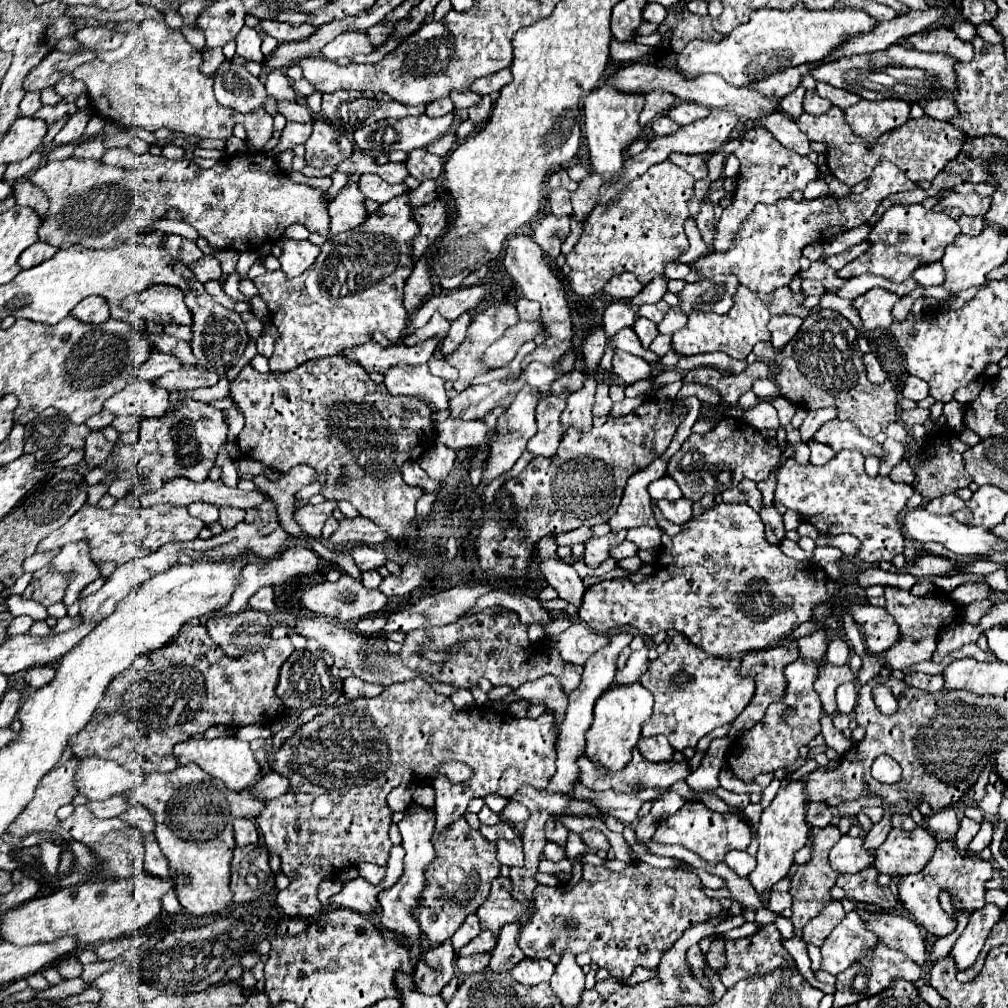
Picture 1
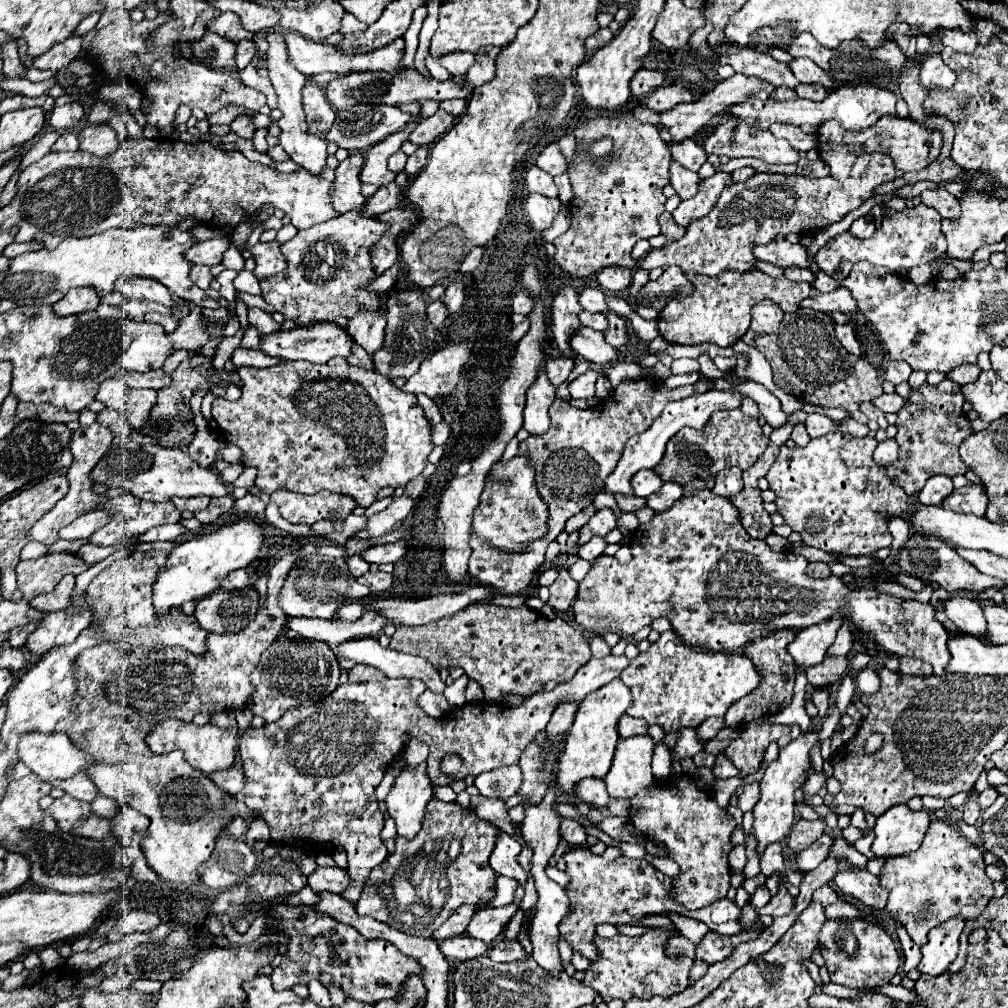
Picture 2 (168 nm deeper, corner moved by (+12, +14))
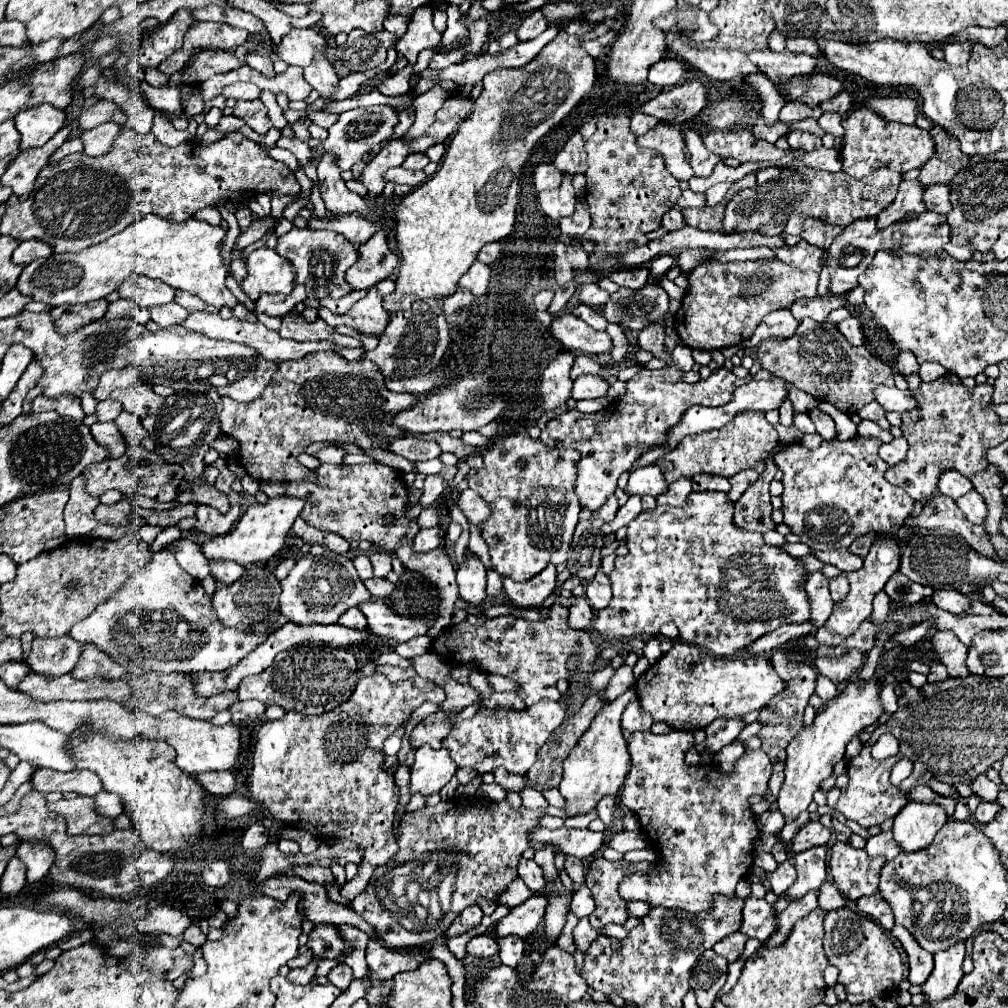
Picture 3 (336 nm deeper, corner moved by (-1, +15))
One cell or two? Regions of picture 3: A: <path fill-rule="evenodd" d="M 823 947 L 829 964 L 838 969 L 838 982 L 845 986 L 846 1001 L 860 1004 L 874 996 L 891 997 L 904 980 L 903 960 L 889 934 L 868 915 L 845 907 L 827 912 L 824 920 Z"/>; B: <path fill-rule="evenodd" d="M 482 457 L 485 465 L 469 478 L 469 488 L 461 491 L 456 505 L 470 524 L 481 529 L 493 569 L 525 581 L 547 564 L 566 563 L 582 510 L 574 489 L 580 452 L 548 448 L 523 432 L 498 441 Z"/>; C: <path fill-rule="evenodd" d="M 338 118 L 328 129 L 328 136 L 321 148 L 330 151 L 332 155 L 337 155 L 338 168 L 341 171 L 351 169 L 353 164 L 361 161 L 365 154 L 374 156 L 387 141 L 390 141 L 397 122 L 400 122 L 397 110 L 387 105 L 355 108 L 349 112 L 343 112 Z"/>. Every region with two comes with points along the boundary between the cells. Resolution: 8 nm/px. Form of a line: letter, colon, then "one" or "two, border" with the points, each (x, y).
A: one
B: two, border (468, 489), (475, 490), (490, 507), (491, 512), (481, 525), (481, 529)
C: one

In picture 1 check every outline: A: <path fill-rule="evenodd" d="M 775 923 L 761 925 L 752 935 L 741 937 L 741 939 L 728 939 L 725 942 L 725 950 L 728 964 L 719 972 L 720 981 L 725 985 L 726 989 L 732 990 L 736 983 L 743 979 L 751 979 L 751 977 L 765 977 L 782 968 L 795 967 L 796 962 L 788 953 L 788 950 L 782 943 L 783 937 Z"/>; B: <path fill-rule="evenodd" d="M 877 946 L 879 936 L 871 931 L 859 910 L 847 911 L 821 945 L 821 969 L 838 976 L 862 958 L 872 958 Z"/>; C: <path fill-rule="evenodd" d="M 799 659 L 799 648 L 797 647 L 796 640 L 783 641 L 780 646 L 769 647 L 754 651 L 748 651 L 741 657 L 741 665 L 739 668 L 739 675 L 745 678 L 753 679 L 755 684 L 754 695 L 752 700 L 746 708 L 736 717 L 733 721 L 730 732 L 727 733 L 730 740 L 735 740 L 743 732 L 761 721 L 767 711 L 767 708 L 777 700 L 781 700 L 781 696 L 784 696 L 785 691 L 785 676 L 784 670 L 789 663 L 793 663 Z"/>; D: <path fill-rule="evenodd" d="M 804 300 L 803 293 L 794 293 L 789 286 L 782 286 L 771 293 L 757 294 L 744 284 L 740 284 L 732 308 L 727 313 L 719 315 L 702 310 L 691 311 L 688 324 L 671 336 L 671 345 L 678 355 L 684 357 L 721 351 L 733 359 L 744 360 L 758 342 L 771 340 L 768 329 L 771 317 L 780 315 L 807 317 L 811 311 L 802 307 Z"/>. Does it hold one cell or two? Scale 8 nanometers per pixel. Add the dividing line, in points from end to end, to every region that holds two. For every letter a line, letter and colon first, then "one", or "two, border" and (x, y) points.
A: one
B: one
C: one
D: one

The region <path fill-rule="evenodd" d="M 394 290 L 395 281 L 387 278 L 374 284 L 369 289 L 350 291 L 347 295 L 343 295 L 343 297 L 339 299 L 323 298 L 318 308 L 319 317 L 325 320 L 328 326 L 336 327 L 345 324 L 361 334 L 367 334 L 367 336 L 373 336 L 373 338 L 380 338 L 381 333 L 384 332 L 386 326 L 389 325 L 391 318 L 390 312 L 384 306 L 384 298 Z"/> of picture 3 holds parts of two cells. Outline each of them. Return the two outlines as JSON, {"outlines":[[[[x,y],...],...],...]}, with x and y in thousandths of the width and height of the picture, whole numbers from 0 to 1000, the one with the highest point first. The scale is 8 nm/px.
{"outlines":[[[[390,277],[378,278],[365,287],[363,294],[353,298],[343,312],[332,312],[322,305],[316,305],[316,314],[322,317],[325,323],[342,321],[358,331],[377,335],[388,315],[387,310],[381,304],[381,296],[391,288]]],[[[358,287],[347,289],[344,293],[340,293],[340,295],[336,297],[320,296],[320,298],[317,299],[317,305],[322,305],[332,312],[343,312],[348,304],[352,302],[352,299],[363,294],[363,292],[365,292],[365,287]]]]}

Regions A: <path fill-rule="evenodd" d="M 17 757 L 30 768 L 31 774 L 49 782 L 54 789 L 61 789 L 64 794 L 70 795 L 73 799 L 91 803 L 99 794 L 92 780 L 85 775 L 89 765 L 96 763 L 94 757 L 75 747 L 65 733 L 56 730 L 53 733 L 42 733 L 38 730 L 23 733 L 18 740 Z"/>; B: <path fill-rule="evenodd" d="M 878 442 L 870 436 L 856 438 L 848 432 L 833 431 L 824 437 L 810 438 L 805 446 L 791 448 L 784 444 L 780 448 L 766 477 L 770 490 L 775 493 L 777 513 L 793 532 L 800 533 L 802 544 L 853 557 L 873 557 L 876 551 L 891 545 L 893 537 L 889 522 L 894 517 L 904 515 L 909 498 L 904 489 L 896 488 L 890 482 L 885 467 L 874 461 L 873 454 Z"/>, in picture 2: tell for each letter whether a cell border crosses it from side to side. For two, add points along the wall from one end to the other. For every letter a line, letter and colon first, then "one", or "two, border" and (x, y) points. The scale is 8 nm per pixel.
A: two, border (84, 772), (79, 771), (67, 778), (56, 778), (48, 781)
B: one

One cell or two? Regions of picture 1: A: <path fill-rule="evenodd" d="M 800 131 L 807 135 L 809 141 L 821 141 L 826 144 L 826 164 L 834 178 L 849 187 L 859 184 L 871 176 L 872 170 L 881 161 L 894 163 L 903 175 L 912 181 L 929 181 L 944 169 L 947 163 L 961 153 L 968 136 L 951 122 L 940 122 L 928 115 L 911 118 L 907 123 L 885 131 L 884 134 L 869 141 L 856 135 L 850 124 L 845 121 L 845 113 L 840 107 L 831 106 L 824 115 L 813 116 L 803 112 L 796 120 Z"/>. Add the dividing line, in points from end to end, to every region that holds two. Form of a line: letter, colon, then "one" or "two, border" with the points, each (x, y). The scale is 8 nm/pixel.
A: one

